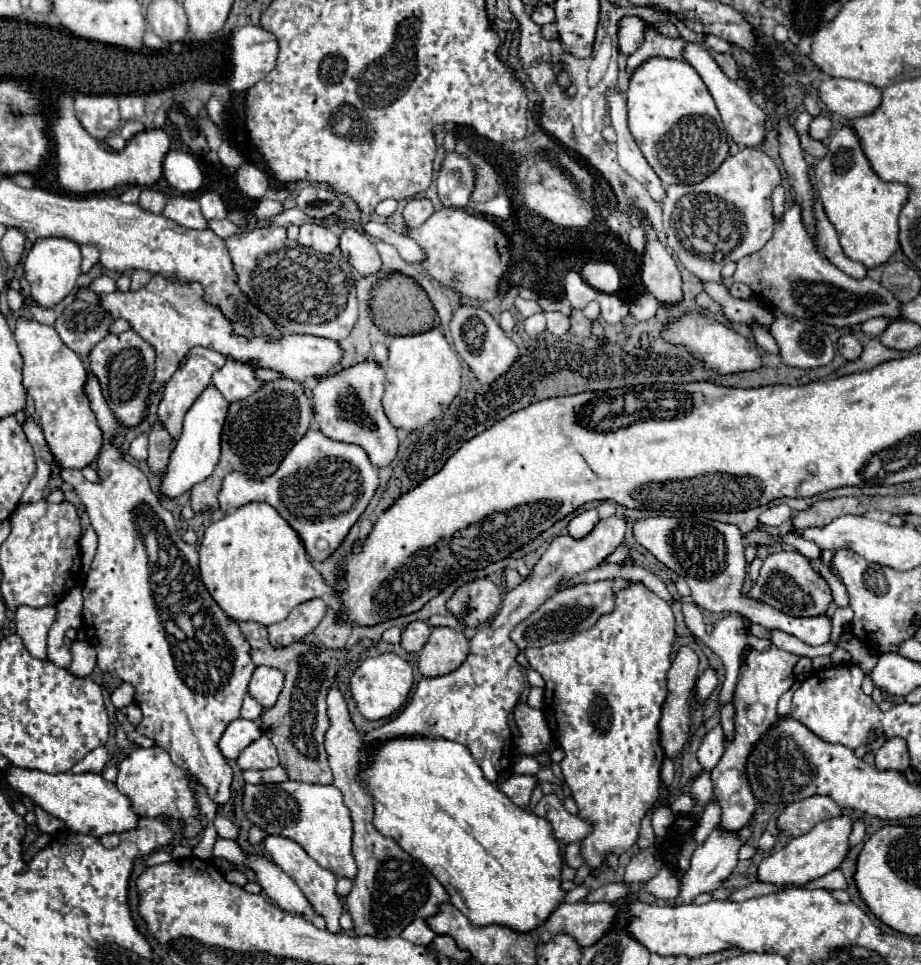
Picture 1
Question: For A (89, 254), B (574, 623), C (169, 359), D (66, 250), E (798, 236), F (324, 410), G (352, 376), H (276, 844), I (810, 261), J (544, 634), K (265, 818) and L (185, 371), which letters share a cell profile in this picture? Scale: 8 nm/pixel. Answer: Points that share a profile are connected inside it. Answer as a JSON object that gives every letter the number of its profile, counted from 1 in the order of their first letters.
{"A":1,"B":2,"C":3,"D":4,"E":5,"F":6,"G":6,"H":7,"I":5,"J":2,"K":8,"L":9}

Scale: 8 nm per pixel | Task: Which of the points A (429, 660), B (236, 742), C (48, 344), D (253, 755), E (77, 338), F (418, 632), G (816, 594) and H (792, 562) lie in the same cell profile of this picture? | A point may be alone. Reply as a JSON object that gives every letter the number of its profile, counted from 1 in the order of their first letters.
{"A":1,"B":2,"C":3,"D":4,"E":5,"F":6,"G":7,"H":7}

